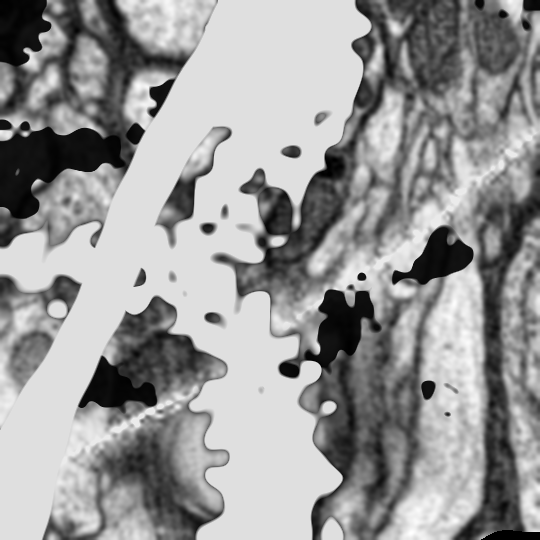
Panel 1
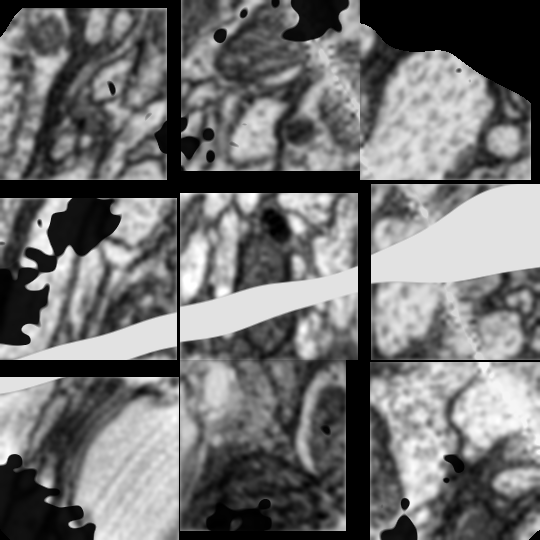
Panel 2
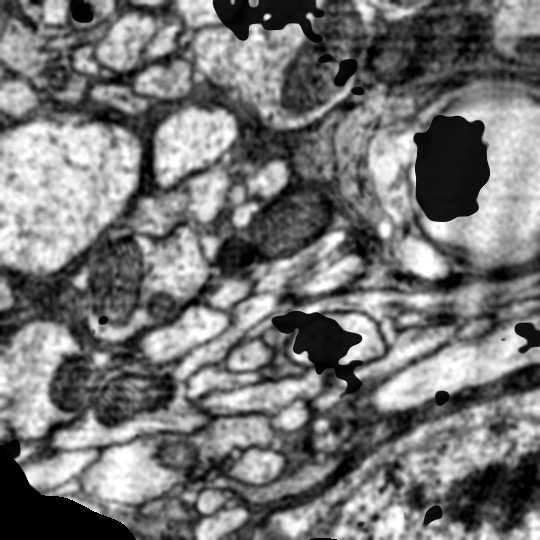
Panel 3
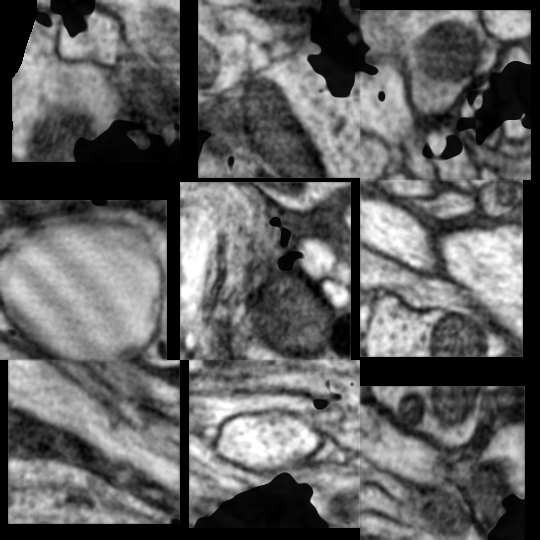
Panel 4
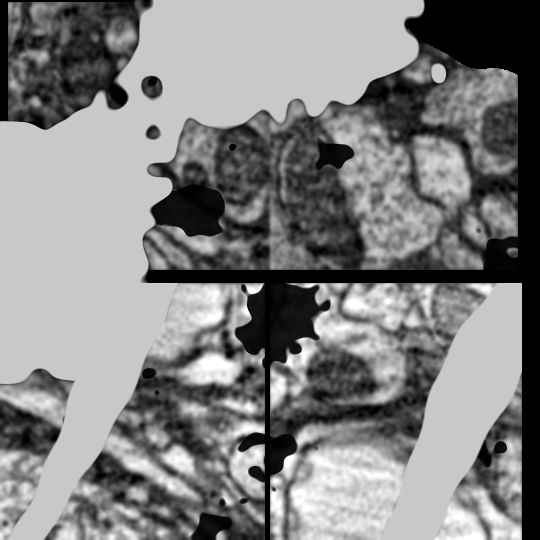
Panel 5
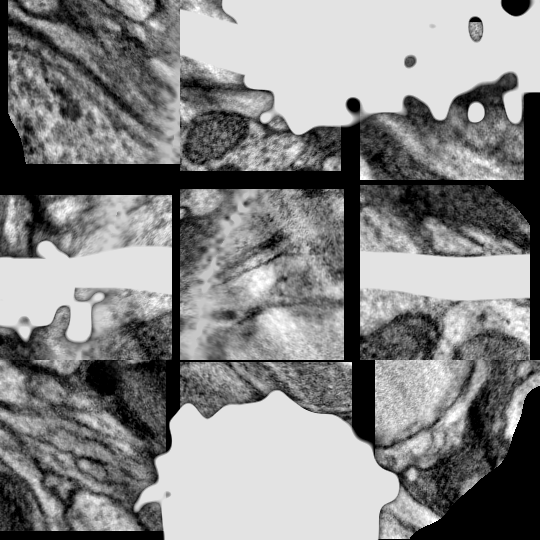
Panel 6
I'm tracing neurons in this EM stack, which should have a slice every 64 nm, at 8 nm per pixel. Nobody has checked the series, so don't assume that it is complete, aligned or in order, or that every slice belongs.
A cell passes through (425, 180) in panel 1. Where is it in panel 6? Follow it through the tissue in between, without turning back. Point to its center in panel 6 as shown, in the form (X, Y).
(94, 469)

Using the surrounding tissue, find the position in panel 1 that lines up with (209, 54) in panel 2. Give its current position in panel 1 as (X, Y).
(457, 72)

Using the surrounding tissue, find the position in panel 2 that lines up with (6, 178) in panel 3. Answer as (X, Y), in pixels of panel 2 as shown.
(465, 84)

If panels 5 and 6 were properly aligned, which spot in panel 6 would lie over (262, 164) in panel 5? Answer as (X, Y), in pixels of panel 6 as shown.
(204, 122)

